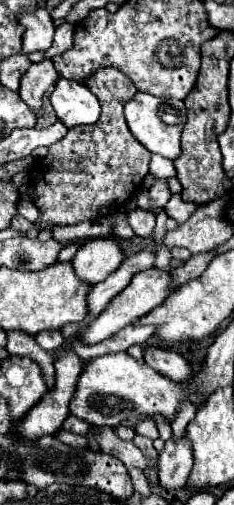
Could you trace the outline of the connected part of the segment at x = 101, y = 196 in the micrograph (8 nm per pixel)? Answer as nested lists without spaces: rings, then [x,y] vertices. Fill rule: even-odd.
[[[103,68],[91,74],[85,82],[91,92],[101,92],[101,118],[93,126],[73,126],[69,132],[49,146],[49,154],[41,160],[37,160],[33,172],[31,172],[31,186],[37,192],[37,200],[33,202],[39,210],[37,222],[51,222],[51,224],[79,224],[83,220],[99,220],[113,212],[113,208],[125,204],[135,190],[139,190],[139,184],[143,176],[149,172],[149,160],[151,152],[141,146],[133,138],[133,134],[127,128],[127,122],[123,118],[123,104],[131,100],[137,92],[133,82],[121,74],[115,68]]]

